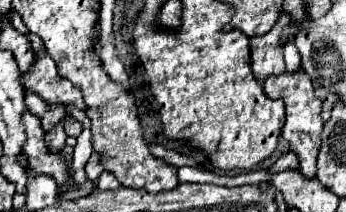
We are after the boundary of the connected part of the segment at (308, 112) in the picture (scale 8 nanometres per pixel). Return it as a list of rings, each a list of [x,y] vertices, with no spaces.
[[[300,69],[298,73],[284,73],[280,77],[268,77],[264,81],[264,93],[270,99],[284,99],[286,105],[286,125],[282,129],[282,137],[290,143],[290,151],[298,155],[300,161],[300,173],[316,177],[316,157],[320,149],[320,135],[324,129],[324,121],[320,117],[320,99],[314,97],[314,87],[310,77]]]

